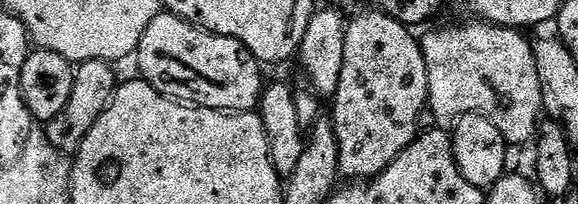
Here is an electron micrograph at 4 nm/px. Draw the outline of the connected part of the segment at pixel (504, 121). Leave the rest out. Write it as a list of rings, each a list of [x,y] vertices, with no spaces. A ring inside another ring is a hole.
[[[472,22],[476,24],[460,24],[457,28],[440,28],[437,32],[432,32],[428,37],[423,37],[422,47],[424,49],[424,57],[426,58],[426,74],[428,75],[428,107],[432,108],[434,114],[440,122],[455,122],[461,116],[474,114],[481,115],[482,118],[489,119],[501,131],[502,138],[509,146],[515,144],[524,144],[535,137],[542,123],[542,82],[538,82],[538,66],[534,64],[534,54],[532,53],[533,41],[527,40],[523,31],[514,28],[499,28],[496,24],[487,22]]]

